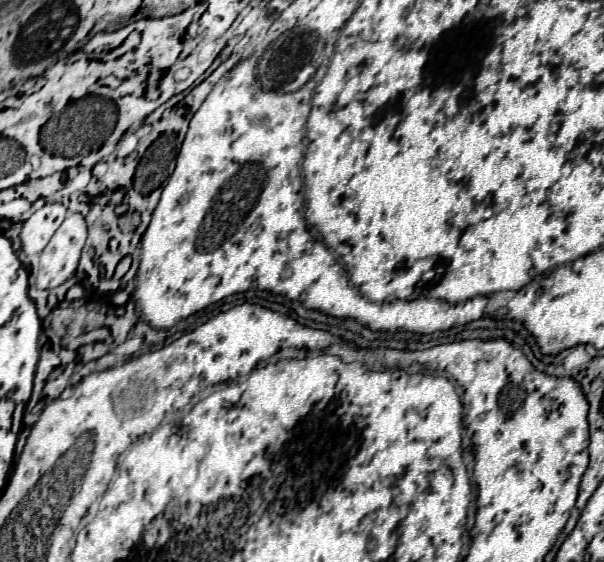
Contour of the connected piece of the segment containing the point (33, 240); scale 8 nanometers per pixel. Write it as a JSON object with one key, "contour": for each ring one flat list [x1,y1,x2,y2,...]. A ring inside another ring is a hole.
{"contour":[[46,204,44,208,36,210,20,232,22,250,28,256,40,254,64,218,66,218,66,208,62,204]]}

